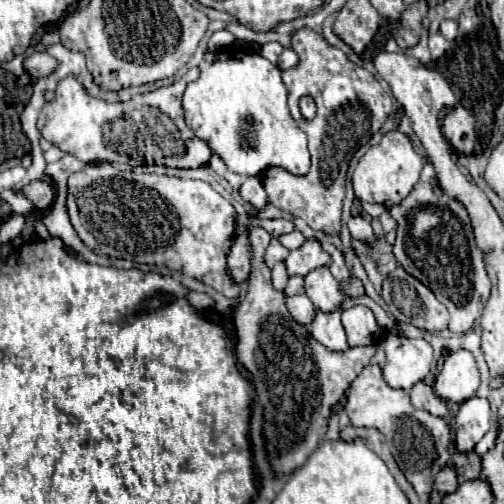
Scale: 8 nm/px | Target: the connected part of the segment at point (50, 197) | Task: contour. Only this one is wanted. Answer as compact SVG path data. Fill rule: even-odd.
M32 181L26 187L22 187L18 193L30 199L32 203L38 203L40 211L46 211L54 201L54 187L50 181Z

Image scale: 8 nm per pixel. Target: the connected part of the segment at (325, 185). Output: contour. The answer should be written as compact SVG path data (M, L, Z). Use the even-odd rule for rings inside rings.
M304 27L296 31L292 35L292 49L298 53L300 63L282 71L282 81L288 89L288 107L294 111L302 95L314 97L318 107L312 121L300 123L302 131L308 135L312 167L304 177L296 177L282 167L270 167L262 175L262 185L274 207L302 217L316 231L338 235L342 227L342 201L346 193L348 163L352 155L374 135L372 125L384 125L392 111L392 99L372 73L354 65L340 49L328 45L328 41L312 29Z

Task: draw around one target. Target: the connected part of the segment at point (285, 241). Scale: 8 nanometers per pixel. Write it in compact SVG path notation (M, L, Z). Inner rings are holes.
M292 231L292 233L288 233L288 235L282 235L282 237L280 237L280 243L282 243L284 247L288 247L288 249L296 249L296 247L300 247L300 245L304 243L304 235L302 235L300 231Z

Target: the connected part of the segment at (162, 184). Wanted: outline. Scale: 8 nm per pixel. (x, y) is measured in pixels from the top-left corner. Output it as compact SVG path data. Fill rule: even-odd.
M92 163L68 179L68 213L78 237L94 253L128 259L138 265L162 265L176 269L214 287L228 299L236 299L240 295L240 283L236 283L226 269L226 253L230 251L236 235L236 211L204 181L134 173L112 163Z

